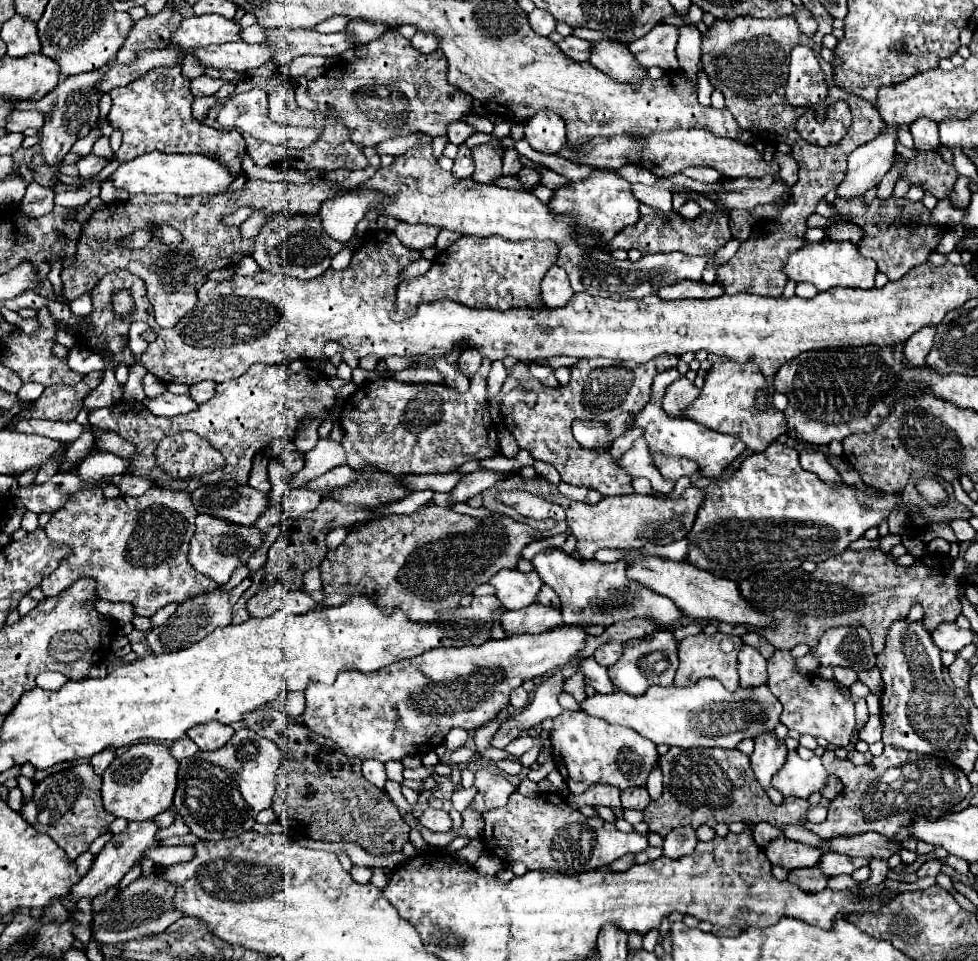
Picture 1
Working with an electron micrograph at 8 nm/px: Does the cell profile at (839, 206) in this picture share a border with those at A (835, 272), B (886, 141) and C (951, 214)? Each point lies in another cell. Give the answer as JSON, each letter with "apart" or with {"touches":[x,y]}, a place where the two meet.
{"A":{"touches":[867,257]},"B":{"touches":[849,198]},"C":{"touches":[933,224]}}

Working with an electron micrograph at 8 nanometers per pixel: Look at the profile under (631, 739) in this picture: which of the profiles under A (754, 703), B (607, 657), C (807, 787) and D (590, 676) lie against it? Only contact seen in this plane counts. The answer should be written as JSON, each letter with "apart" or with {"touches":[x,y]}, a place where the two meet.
{"A":{"touches":[620,725]},"B":"apart","C":"apart","D":"apart"}

